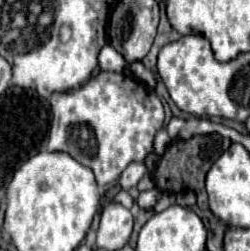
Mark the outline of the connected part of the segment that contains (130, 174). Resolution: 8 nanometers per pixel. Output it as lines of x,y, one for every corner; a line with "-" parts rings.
130,163
126,169
124,169
124,173
120,175
120,187
122,189
130,189
130,187
136,187
138,185
138,181
144,177
144,173
146,173
148,169
146,169
146,165
144,163

